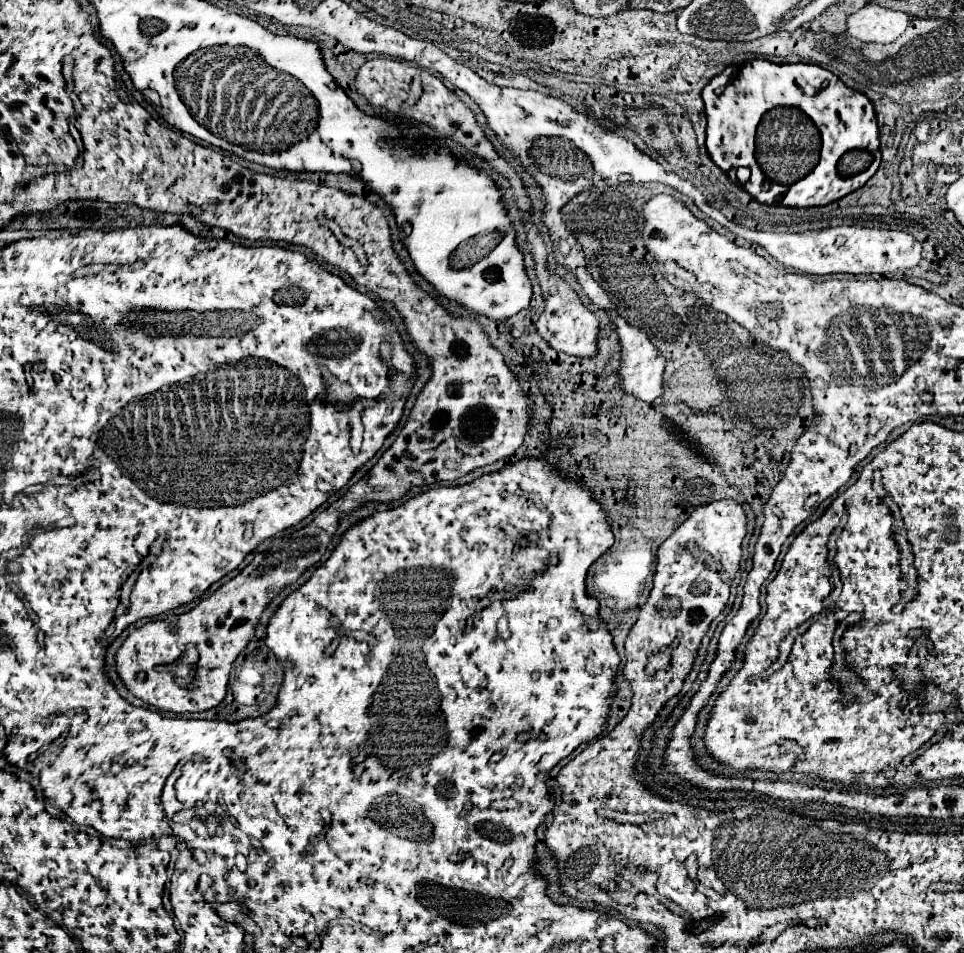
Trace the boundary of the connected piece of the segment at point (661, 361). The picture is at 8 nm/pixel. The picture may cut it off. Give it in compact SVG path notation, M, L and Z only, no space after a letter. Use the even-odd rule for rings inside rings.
M624 317L620 319L612 319L616 323L616 331L620 335L620 345L622 345L622 369L618 373L618 377L622 379L622 389L642 401L652 403L654 399L658 399L664 393L664 369L666 369L666 359L664 355L654 347L654 343L648 339L648 335L644 335L644 331L636 329L634 325L630 325Z

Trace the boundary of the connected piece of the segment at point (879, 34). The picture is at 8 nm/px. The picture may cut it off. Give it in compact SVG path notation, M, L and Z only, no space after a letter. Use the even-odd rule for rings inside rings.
M868 3L848 17L848 33L868 43L892 43L908 23L910 15Z

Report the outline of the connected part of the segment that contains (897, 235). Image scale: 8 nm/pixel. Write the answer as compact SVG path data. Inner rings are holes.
M704 201L704 213L714 221L722 223L724 230L734 231L740 237L752 239L754 243L762 245L778 263L782 263L784 267L792 267L800 273L812 273L812 275L826 275L826 273L888 275L890 273L894 275L896 271L906 271L910 267L916 267L922 259L920 257L922 245L910 233L904 233L904 231L870 229L870 227L832 227L832 229L804 231L804 233L760 233L728 221L718 209L710 207L706 201Z

